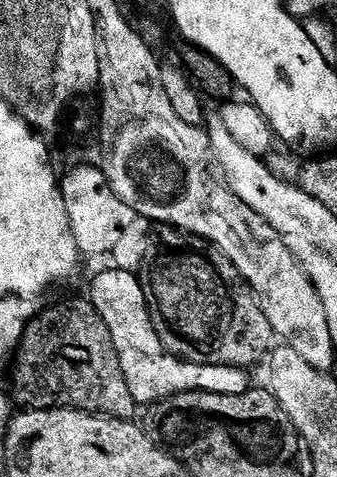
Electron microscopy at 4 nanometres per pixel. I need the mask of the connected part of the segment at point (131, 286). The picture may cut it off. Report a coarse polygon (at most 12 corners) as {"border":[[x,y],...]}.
{"border":[[109,267],[88,299],[136,403],[243,393],[245,368],[163,350],[142,282]]}

